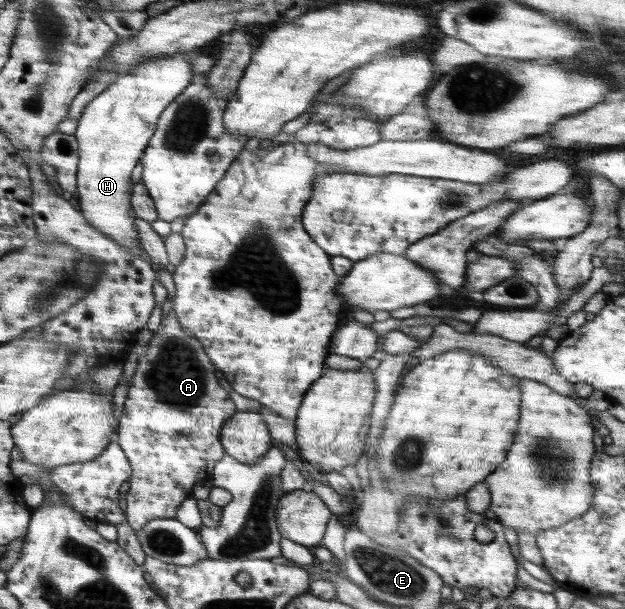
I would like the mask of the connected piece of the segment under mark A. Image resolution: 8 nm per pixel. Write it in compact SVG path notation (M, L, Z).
M170 312L164 323L158 327L148 349L139 350L141 356L137 372L132 377L133 384L129 387L129 397L117 435L120 445L135 467L135 476L130 482L131 489L126 498L129 524L136 533L154 520L175 518L180 505L194 497L196 486L210 479L216 462L226 454L222 443L224 420L237 412L230 394L218 384L214 362L204 343L180 323L176 312Z

